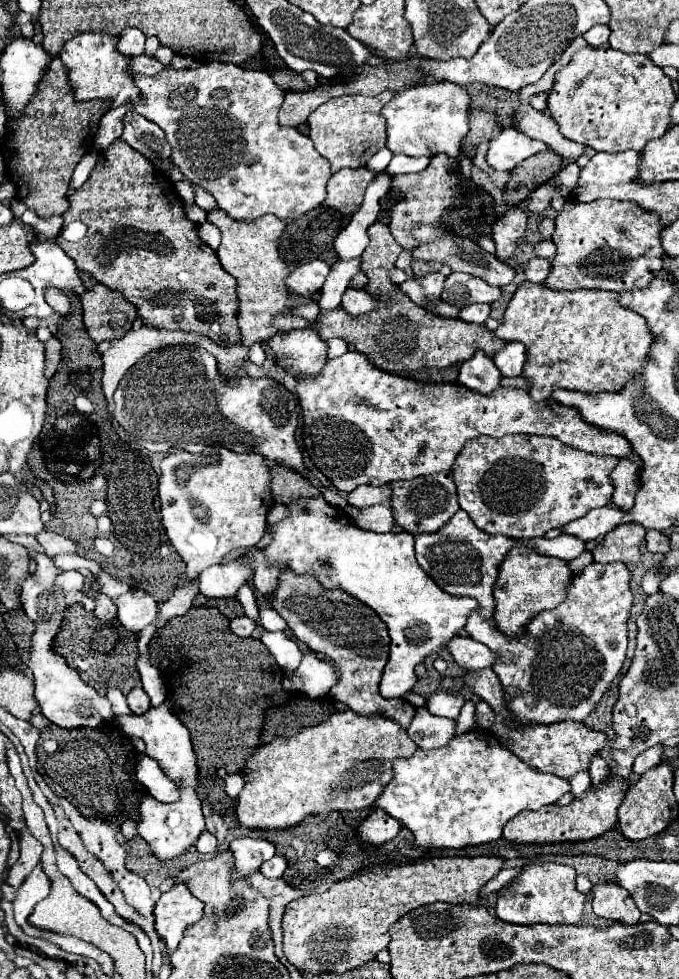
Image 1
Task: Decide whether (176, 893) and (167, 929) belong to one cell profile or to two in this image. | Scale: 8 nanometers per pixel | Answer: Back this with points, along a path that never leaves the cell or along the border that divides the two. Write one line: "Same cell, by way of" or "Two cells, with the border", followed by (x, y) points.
Same cell, by way of (182, 907)

